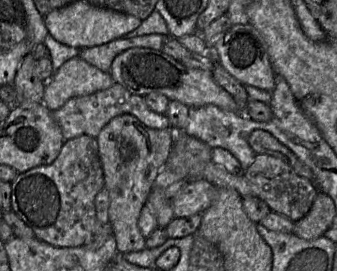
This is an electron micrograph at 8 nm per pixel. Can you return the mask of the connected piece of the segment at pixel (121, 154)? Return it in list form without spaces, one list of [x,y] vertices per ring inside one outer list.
[[[131,114],[114,117],[96,137],[104,187],[109,194],[108,223],[113,230],[118,254],[146,248],[146,238],[138,227],[138,219],[157,175],[168,160],[174,138],[173,127],[152,129]]]

